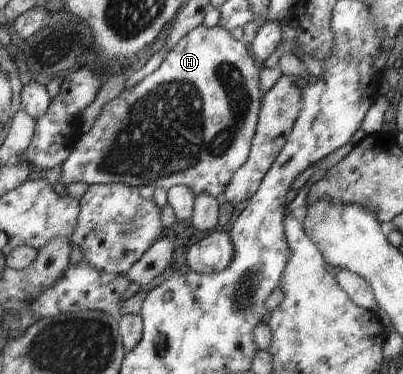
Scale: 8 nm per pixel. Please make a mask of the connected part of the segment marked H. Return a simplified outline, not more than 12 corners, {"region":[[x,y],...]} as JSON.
{"region":[[201,24],[103,107],[61,185],[223,193],[263,91]]}

